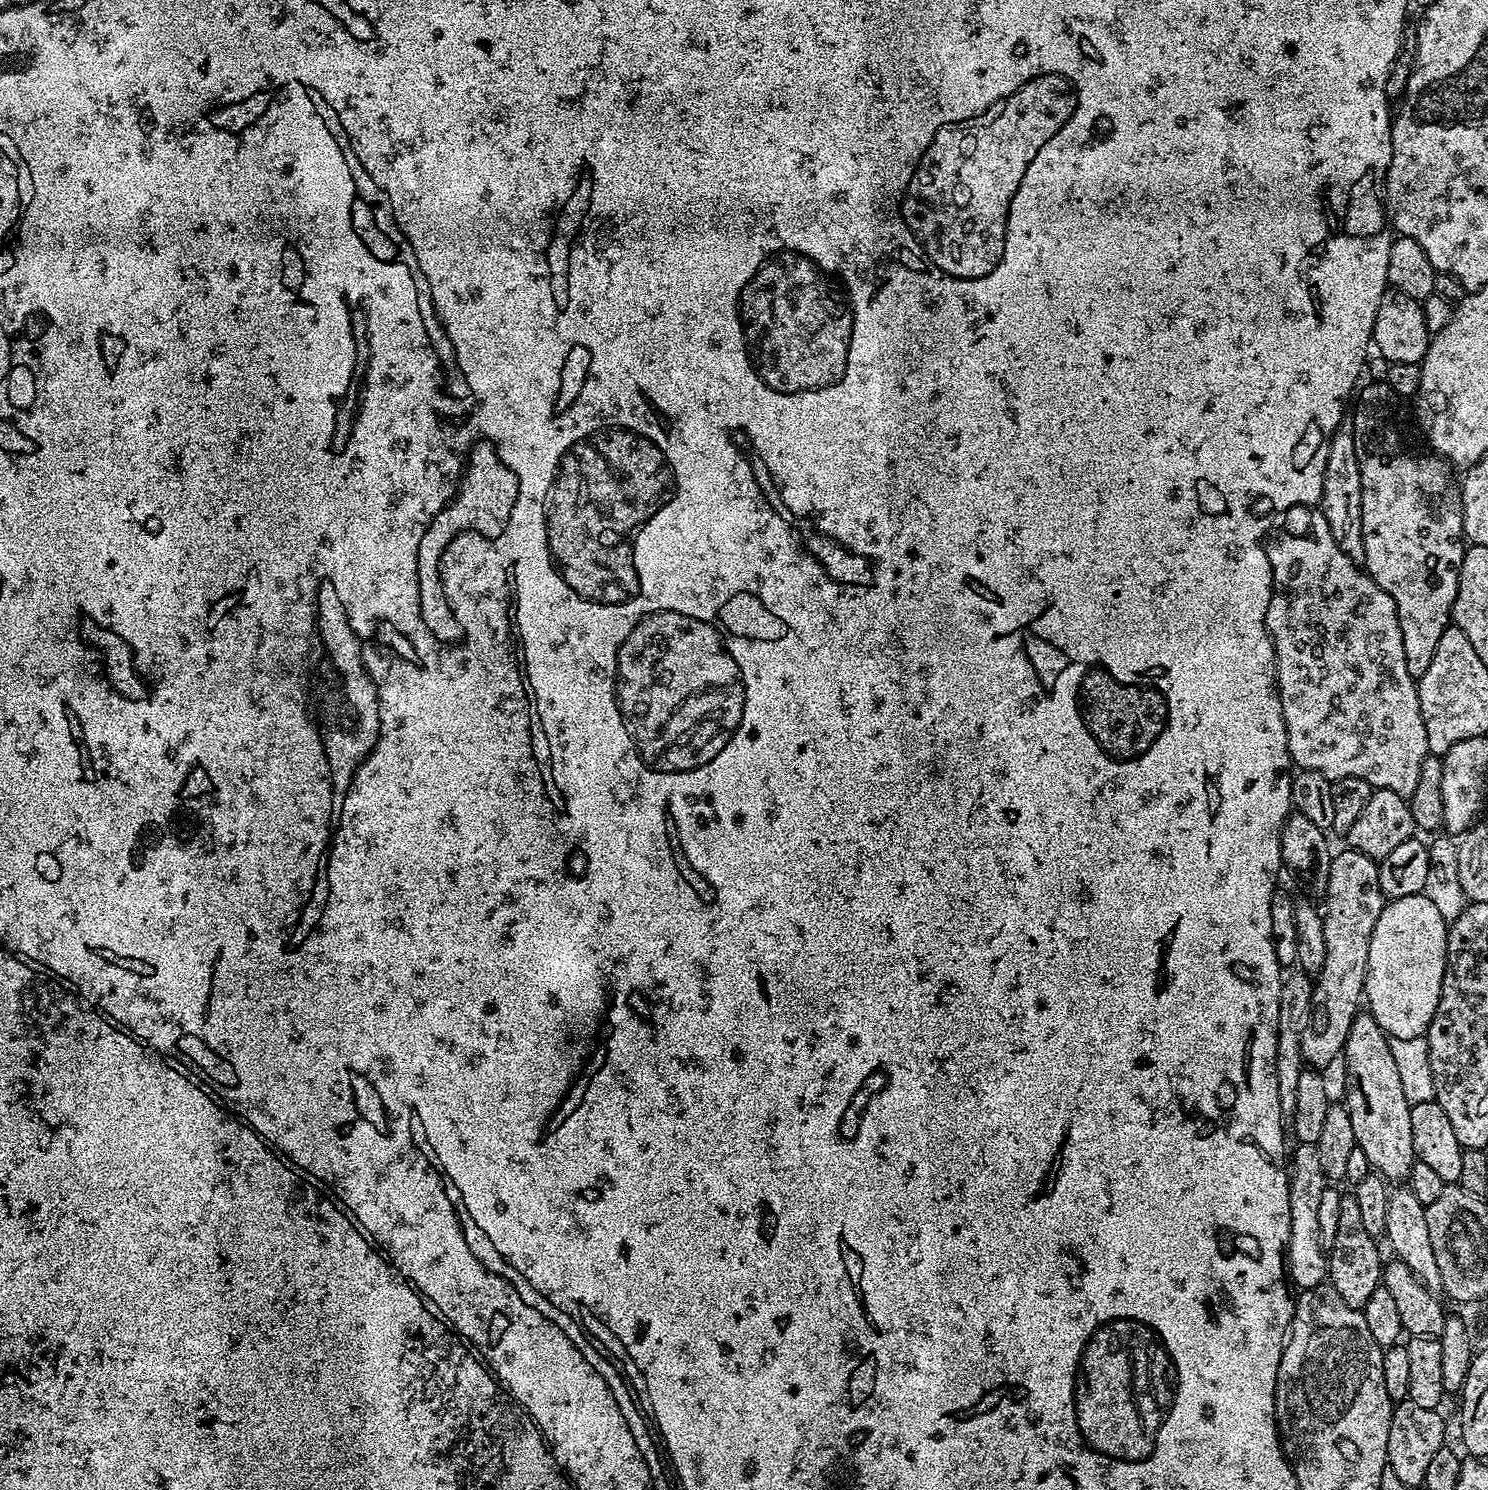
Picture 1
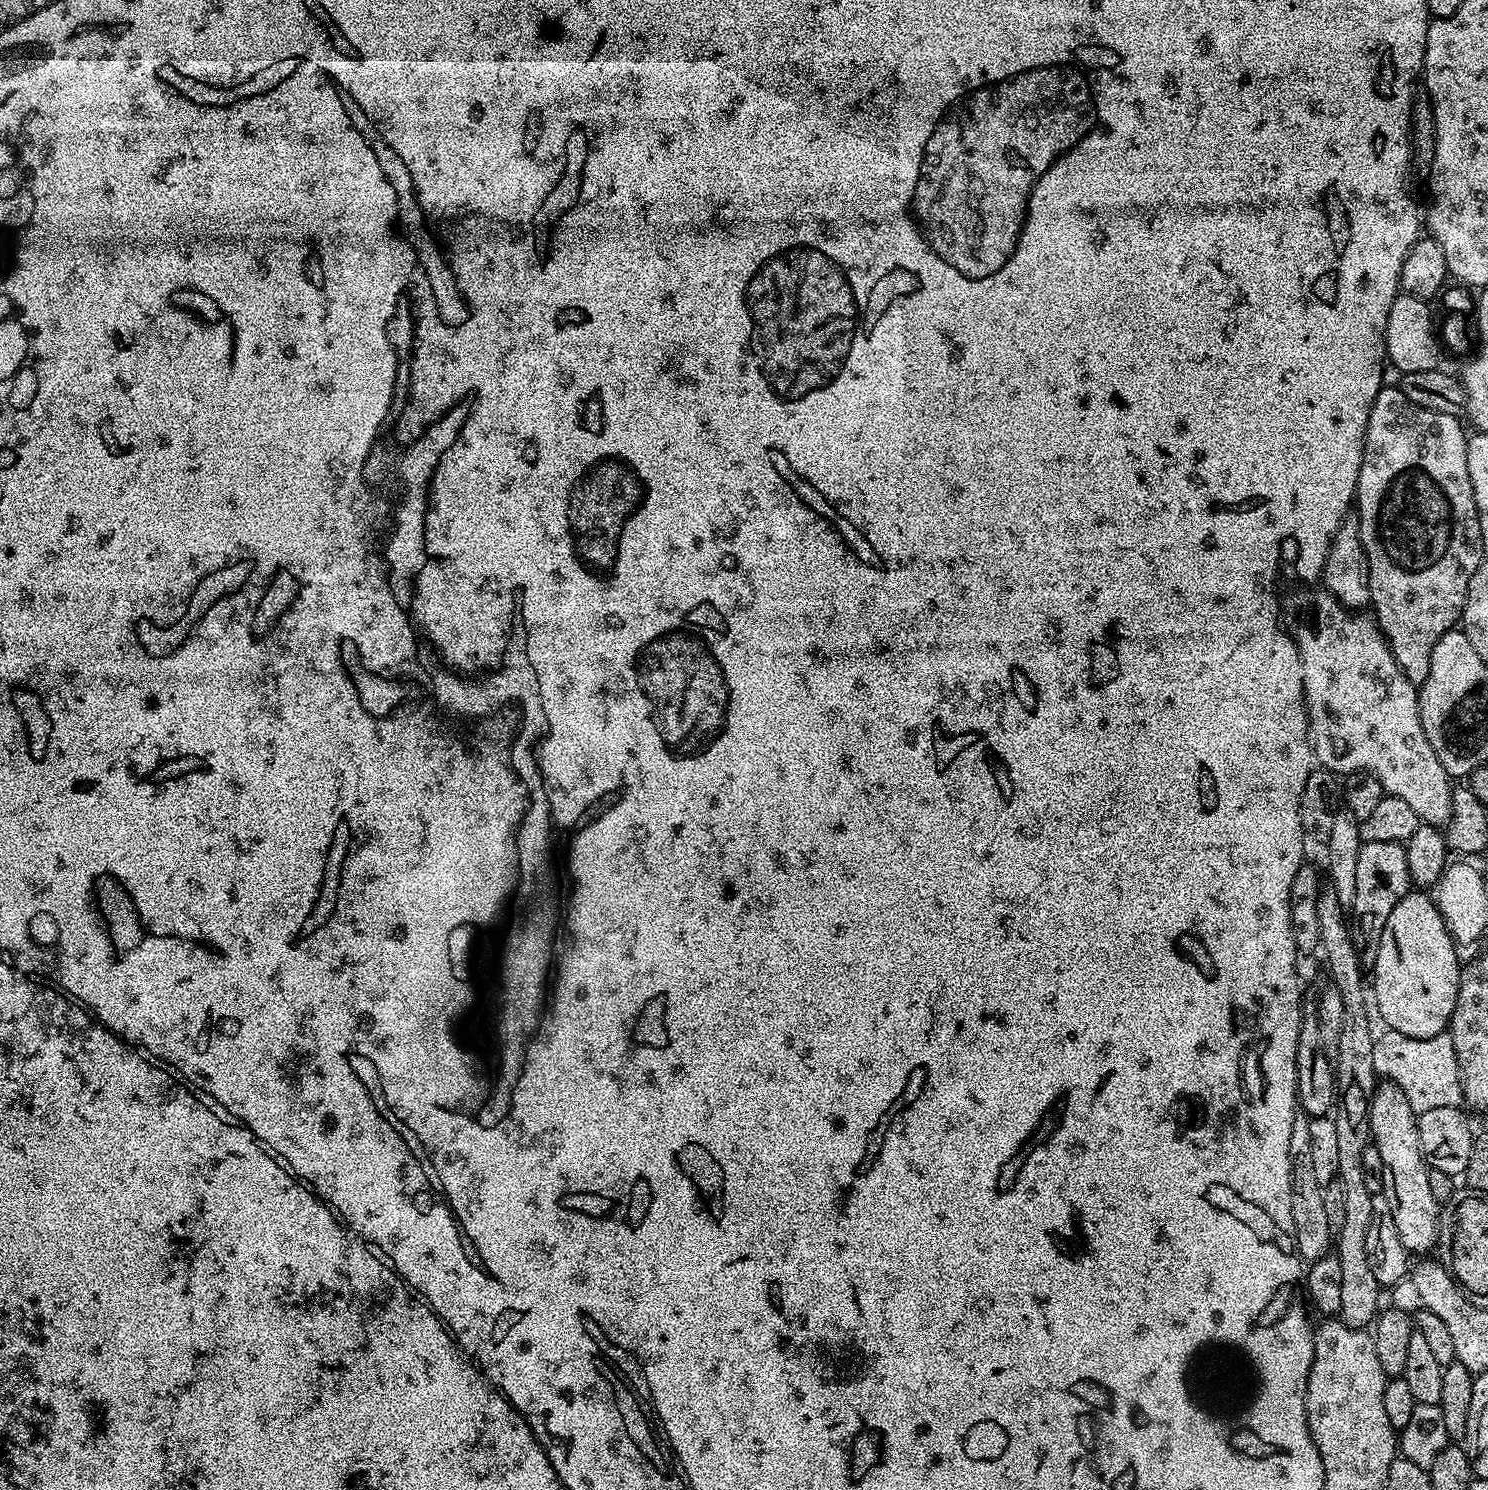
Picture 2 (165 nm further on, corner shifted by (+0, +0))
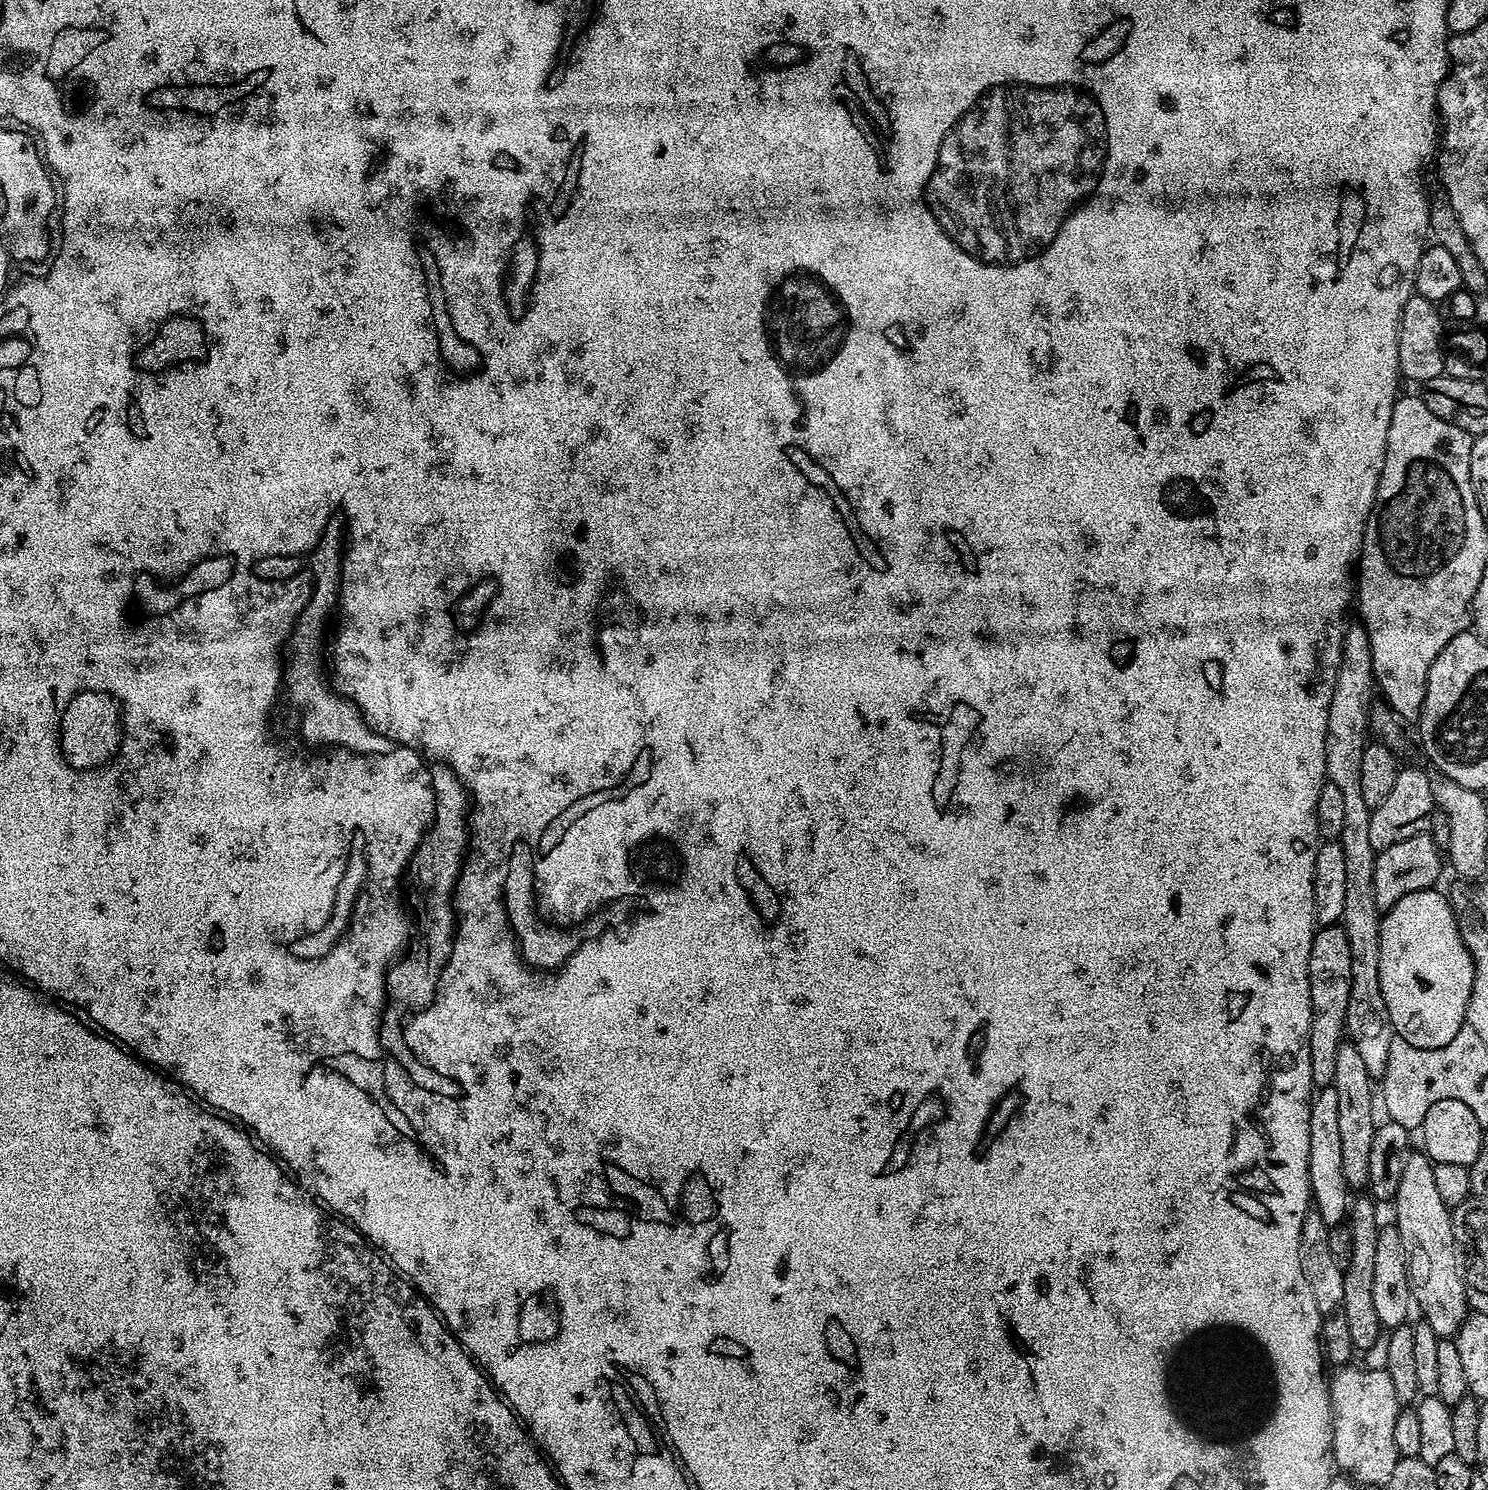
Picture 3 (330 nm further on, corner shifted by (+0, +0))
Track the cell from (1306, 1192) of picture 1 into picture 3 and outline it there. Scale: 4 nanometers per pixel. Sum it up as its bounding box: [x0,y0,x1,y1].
[1308,1086,1350,1226]

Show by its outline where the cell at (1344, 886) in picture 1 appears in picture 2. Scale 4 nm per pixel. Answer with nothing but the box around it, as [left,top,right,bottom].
[1350,843,1412,946]

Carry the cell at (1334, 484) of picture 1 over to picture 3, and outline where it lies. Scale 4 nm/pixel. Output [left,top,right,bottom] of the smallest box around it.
[1326,623,1394,1078]

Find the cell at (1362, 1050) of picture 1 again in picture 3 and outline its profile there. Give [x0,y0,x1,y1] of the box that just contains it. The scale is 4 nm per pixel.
[1394,1151,1469,1338]

